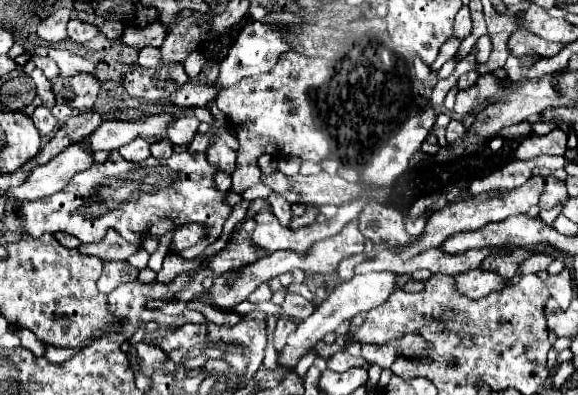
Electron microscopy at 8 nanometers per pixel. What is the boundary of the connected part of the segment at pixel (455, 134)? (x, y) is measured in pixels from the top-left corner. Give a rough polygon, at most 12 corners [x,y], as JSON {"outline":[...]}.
{"outline":[[451,120],[445,132],[447,142],[459,140],[465,126],[459,120]]}

